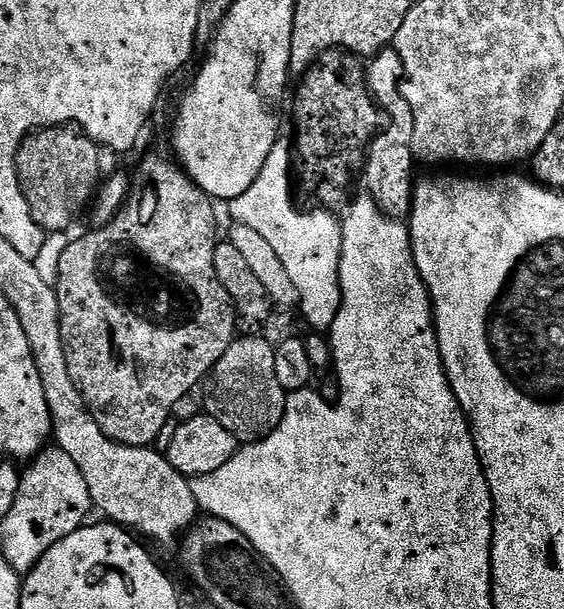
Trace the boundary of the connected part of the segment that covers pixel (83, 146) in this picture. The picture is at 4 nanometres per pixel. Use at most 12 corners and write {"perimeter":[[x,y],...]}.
{"perimeter":[[67,125],[17,155],[33,219],[70,230],[101,185],[99,146]]}

